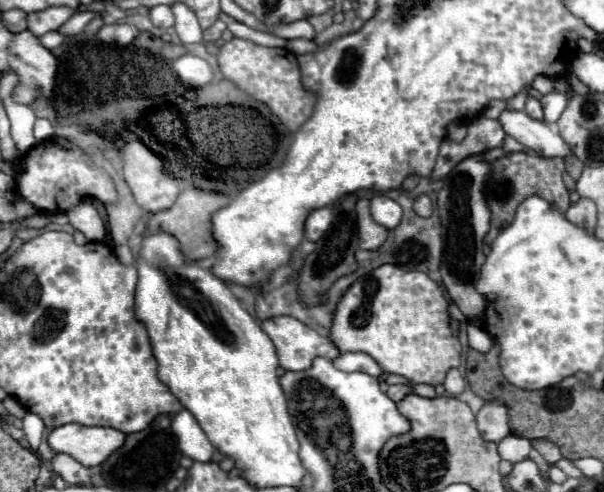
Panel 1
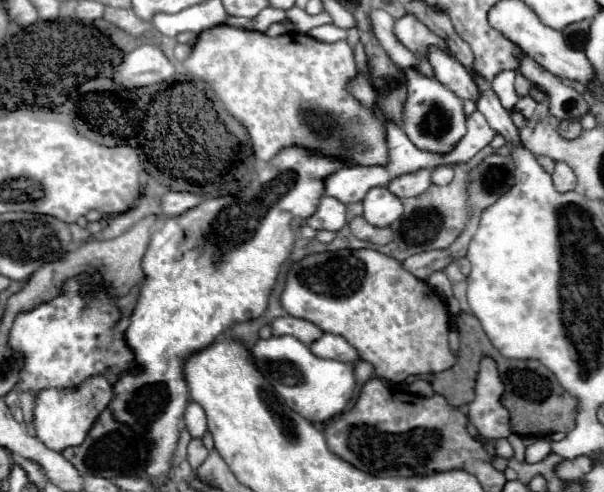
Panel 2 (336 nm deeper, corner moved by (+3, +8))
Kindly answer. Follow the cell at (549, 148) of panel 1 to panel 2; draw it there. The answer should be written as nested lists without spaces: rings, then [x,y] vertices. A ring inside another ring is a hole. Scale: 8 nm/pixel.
[[[430,49],[430,63],[436,71],[436,79],[442,85],[446,85],[452,93],[456,93],[460,99],[476,101],[480,97],[476,79],[452,55],[448,55],[440,49]]]

